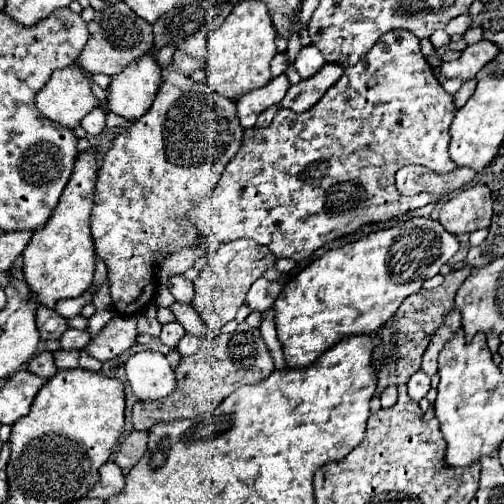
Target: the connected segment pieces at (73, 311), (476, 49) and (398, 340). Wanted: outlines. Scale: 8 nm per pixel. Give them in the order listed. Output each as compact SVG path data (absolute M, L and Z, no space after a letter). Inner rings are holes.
M85 291L81 297L57 301L57 303L55 303L55 313L59 313L61 317L77 317L79 311L83 309L83 305L91 303L91 297L93 297L93 293L91 293L91 291Z
M481 39L479 43L475 45L469 45L459 59L455 61L443 61L441 63L441 73L447 77L447 79L469 79L469 77L475 77L483 65L487 65L493 57L497 57L501 53L499 45L493 43L493 41L487 41L487 39Z
M463 267L459 271L453 271L445 277L443 285L437 289L419 289L417 293L405 297L397 313L383 325L379 335L383 337L381 347L375 351L375 367L377 367L377 395L387 385L403 385L409 381L409 377L419 371L421 355L425 353L433 333L445 323L445 317L453 309L453 297L461 283L471 275L471 267Z

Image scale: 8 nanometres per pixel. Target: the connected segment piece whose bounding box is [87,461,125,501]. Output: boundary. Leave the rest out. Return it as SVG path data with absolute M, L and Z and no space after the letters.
M105 463L101 469L99 469L99 481L89 489L87 497L97 497L97 499L109 499L111 495L119 493L123 487L125 487L125 477L123 477L123 471L117 463Z

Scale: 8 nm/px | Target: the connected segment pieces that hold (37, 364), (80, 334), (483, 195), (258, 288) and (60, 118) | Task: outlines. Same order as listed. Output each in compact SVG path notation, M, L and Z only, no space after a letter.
M43 351L39 355L35 355L31 361L29 361L29 367L27 367L31 373L43 377L43 379L51 379L55 373L57 373L57 367L53 363L53 353L51 351Z
M67 329L59 339L61 349L83 349L89 341L91 341L89 331L79 331L79 329Z
M485 183L471 185L439 207L439 223L453 235L485 229L491 223L493 199Z
M259 277L251 285L245 301L247 301L247 305L249 305L251 311L265 311L265 309L269 309L275 303L275 299L277 299L279 293L281 293L281 285L275 285L271 281Z
M77 65L53 71L51 79L35 95L39 113L69 129L75 129L97 103L99 99L91 93L89 81Z

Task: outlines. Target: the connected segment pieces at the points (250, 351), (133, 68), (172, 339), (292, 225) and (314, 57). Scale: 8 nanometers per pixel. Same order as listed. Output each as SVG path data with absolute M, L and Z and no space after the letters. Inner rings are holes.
M259 329L233 333L233 335L217 335L213 339L203 339L199 351L191 357L181 357L175 373L177 387L165 397L165 401L145 401L135 403L131 409L133 427L137 431L147 431L157 421L173 421L173 419L189 419L201 413L213 411L229 393L239 389L245 383L257 383L269 373L275 371L271 351L261 339Z
M147 53L111 79L109 109L135 121L153 105L161 83L161 67L155 57Z
M173 321L173 323L167 323L163 325L163 331L161 331L161 341L169 347L175 347L179 343L179 339L185 335L185 329L181 327L179 321Z
M389 31L381 37L381 41L377 41L377 45L373 45L373 49L367 53L365 61L359 61L357 65L345 69L341 79L333 87L329 87L329 91L309 111L297 113L297 111L291 111L287 107L279 107L279 111L277 111L277 115L275 115L275 119L271 121L269 127L265 127L265 129L255 129L255 127L247 129L245 135L243 135L243 145L241 145L237 157L233 157L233 161L229 161L229 165L225 167L225 171L223 171L217 187L211 191L211 195L203 197L199 203L193 205L193 209L187 211L187 219L209 241L227 243L227 241L247 237L247 239L257 241L259 245L269 247L269 251L275 257L287 257L287 259L293 259L293 261L303 261L309 255L313 255L319 247L323 247L325 243L329 243L337 237L343 237L343 235L351 235L363 225L387 221L387 219L391 219L399 213L405 213L409 209L417 209L417 207L425 207L425 205L433 203L435 201L433 193L421 193L421 195L413 195L413 197L399 195L399 191L395 189L395 171L403 165L423 165L423 167L435 171L437 175L451 173L455 169L455 165L449 159L447 145L449 145L449 125L455 117L455 111L457 109L455 109L453 95L449 95L441 87L441 83L437 81L431 65L427 63L427 59L421 53L419 39L413 37L413 33L409 33L409 31Z
M309 45L309 47L301 49L301 53L297 55L297 59L295 59L293 65L299 71L301 79L307 79L307 77L313 77L321 69L323 63L325 63L325 59L321 57L321 51L317 47Z

